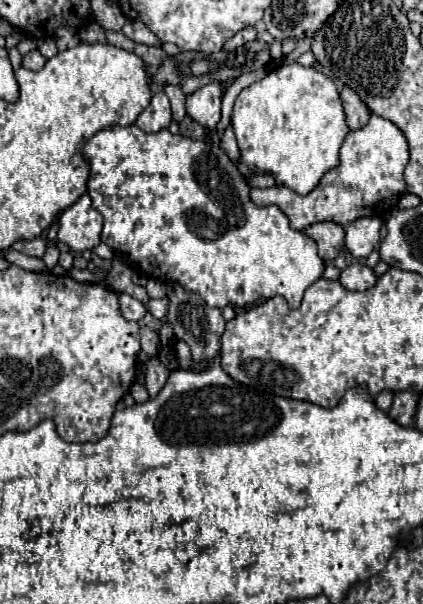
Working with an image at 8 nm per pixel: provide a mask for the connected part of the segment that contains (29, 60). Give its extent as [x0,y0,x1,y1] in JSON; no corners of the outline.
[22,50,46,70]

